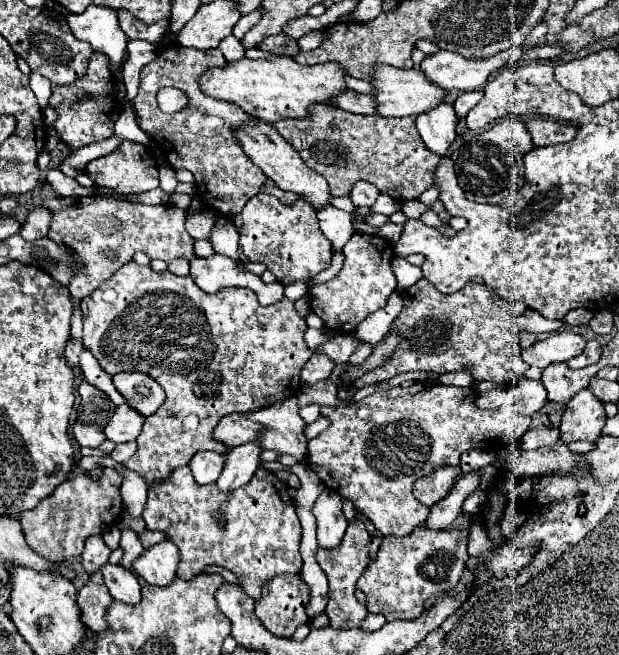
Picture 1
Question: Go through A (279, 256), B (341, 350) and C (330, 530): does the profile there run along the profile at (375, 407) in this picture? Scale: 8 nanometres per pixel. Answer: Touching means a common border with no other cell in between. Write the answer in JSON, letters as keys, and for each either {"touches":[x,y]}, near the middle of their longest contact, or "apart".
{"A":"apart","B":"apart","C":{"touches":[335,491]}}

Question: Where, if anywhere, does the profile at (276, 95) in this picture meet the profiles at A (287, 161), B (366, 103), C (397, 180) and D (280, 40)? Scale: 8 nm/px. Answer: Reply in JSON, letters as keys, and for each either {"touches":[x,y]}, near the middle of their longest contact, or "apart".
{"A":{"touches":[265,120]},"B":{"touches":[340,95]},"C":{"touches":[308,113]},"D":{"touches":[281,55]}}

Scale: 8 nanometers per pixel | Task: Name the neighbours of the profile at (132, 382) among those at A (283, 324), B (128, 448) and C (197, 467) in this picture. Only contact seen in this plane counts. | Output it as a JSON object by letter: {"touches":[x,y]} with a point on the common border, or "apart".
{"A":{"touches":[153,379]},"B":"apart","C":"apart"}

